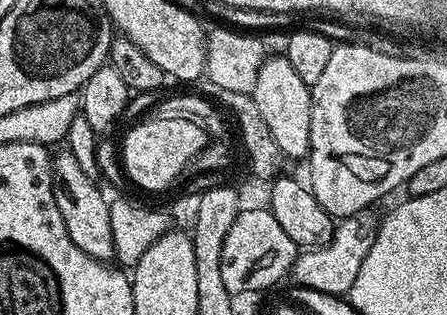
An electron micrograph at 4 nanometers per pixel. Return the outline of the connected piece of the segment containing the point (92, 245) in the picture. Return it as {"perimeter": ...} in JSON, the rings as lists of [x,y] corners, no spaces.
{"perimeter":[[[67,150],[53,156],[54,161],[54,196],[60,209],[60,217],[64,217],[64,225],[68,229],[68,237],[84,249],[93,259],[110,261],[114,259],[114,242],[112,241],[112,221],[110,220],[111,200],[102,196],[102,191],[95,180],[81,172],[76,157]]]}

